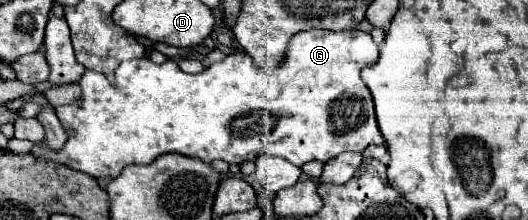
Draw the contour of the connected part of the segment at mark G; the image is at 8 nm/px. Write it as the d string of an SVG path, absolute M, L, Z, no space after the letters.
M302 30L292 36L286 60L274 70L256 68L246 52L228 54L200 74L182 72L174 60L166 60L164 64L154 64L150 58L128 60L118 66L114 84L98 72L86 70L78 82L82 86L82 100L56 108L68 132L66 146L62 150L50 150L44 142L36 142L32 154L66 164L94 178L116 178L124 166L150 164L164 152L178 152L204 162L226 160L228 164L254 162L258 156L270 154L286 158L298 168L310 160L328 162L342 152L364 152L370 144L384 144L372 94L362 80L362 68L378 60L379 49L372 36L362 30Z

